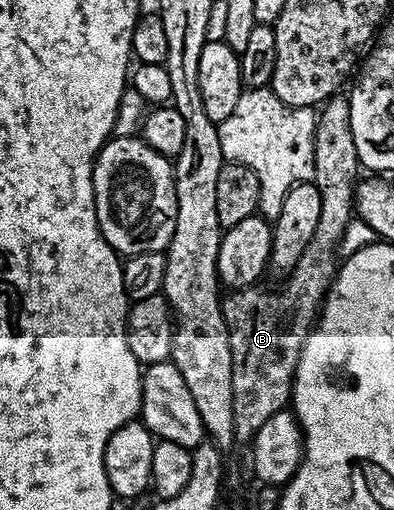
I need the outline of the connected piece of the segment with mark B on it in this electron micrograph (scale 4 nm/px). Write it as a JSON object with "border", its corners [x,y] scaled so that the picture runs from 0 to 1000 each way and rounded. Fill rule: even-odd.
{"border":[[[853,182],[812,204],[805,218],[805,251],[794,255],[794,322],[799,339],[792,357],[802,359],[815,388],[815,424],[799,449],[799,465],[769,488],[769,500],[749,520],[749,527],[731,533],[713,573],[670,571],[662,559],[591,567],[569,580],[561,612],[576,629],[581,647],[581,675],[586,676],[586,763],[594,778],[594,849],[604,871],[640,871],[642,853],[698,810],[726,804],[736,796],[744,771],[744,733],[764,698],[769,676],[779,669],[787,649],[794,647],[835,571],[835,557],[845,553],[850,514],[845,492],[858,490],[860,478],[876,467],[891,431],[901,422],[901,361],[909,357],[911,314],[901,292],[901,269],[891,261],[891,214],[886,188],[876,182]]]}

